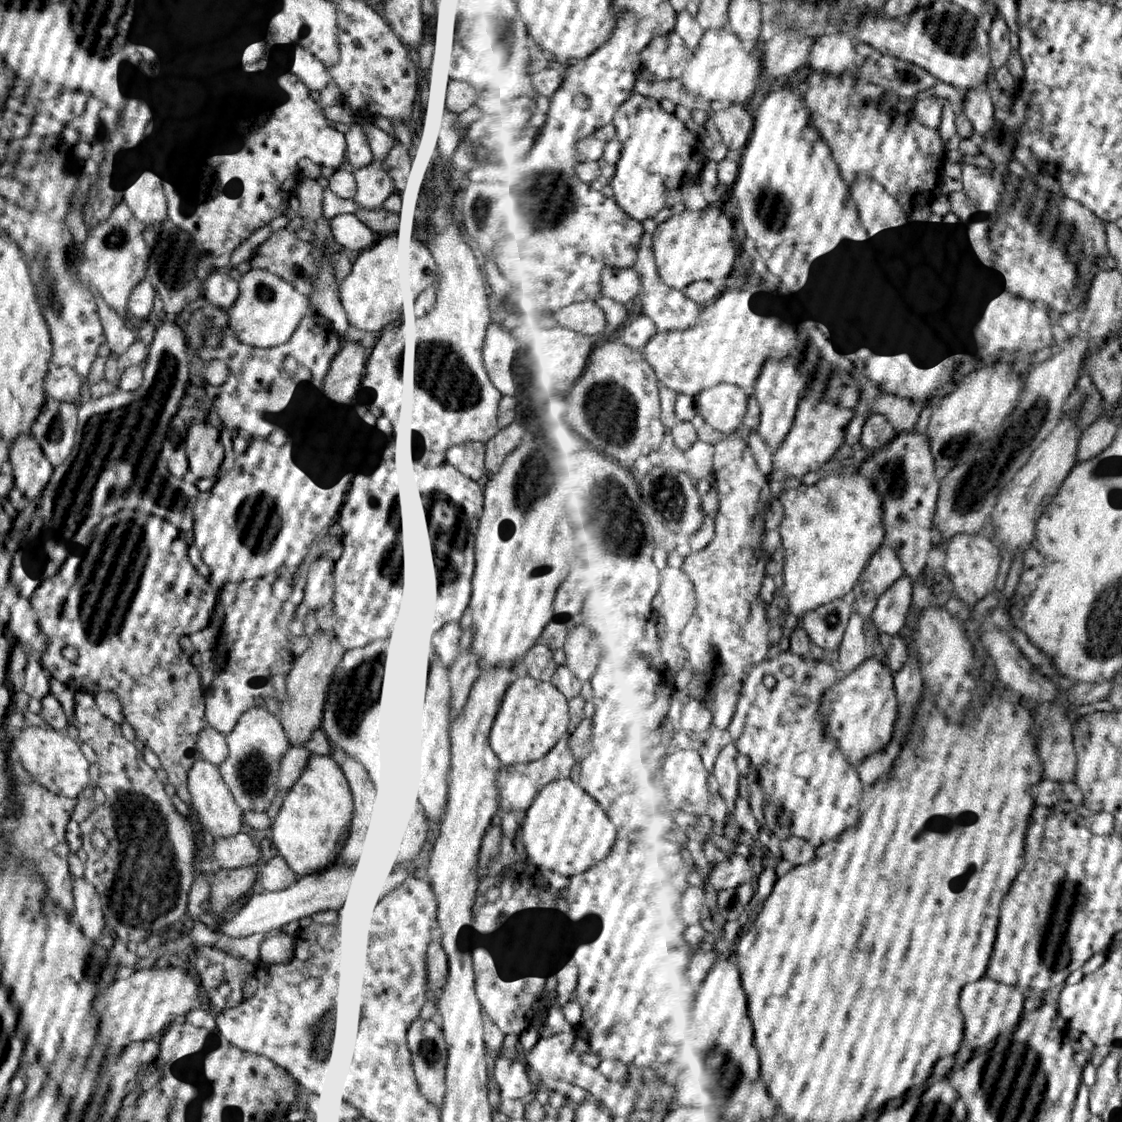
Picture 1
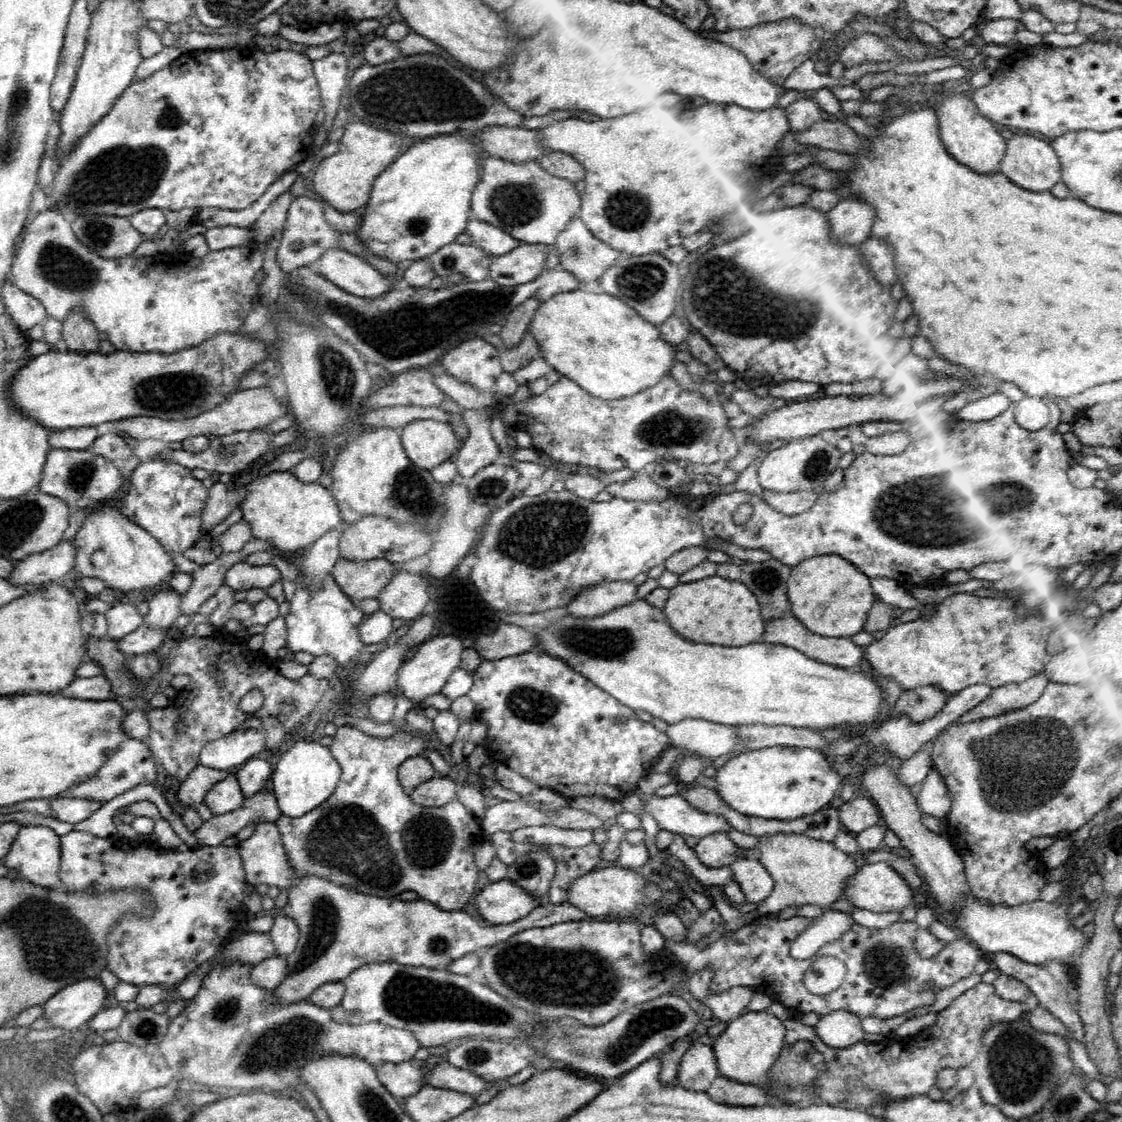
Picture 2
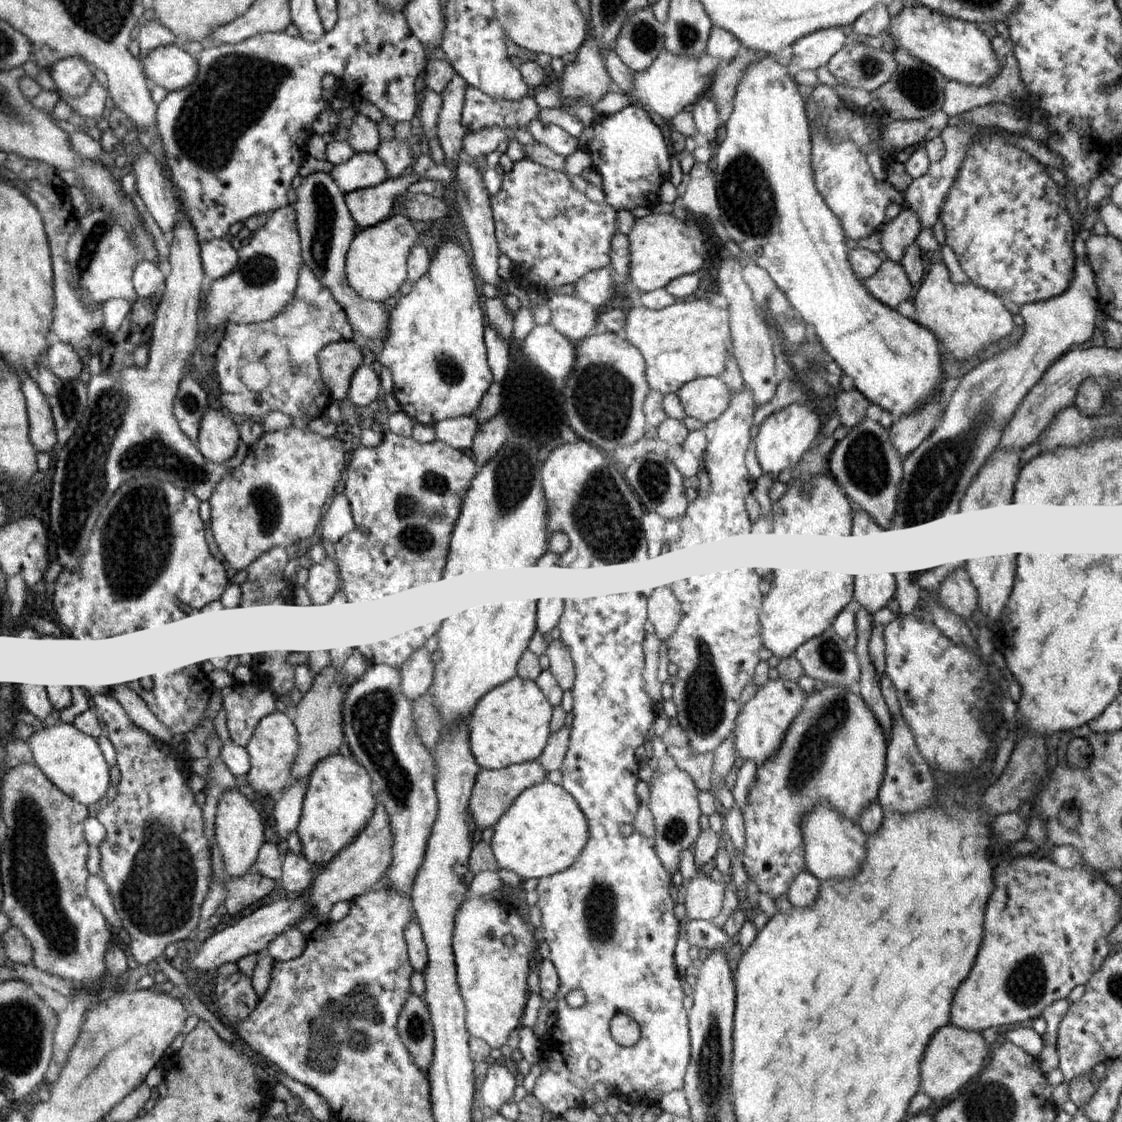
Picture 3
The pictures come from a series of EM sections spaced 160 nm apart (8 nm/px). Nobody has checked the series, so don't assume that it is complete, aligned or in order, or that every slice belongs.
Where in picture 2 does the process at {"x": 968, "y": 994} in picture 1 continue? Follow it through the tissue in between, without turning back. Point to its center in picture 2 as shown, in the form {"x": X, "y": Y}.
{"x": 1032, "y": 162}

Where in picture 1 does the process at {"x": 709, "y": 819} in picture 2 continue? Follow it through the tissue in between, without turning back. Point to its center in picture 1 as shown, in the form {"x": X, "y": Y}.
{"x": 319, "y": 587}

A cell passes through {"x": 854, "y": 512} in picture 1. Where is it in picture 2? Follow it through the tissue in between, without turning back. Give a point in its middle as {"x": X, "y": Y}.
{"x": 609, "y": 349}

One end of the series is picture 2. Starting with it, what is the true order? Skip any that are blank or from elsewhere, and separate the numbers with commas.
2, 3, 1

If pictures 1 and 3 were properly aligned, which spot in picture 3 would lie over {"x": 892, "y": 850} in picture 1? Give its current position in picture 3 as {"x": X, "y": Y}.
{"x": 880, "y": 879}

